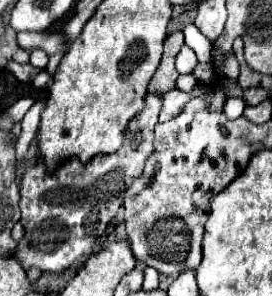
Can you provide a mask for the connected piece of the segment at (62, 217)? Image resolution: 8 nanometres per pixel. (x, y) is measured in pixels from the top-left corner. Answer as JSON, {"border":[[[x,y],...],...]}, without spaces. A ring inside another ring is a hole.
{"border":[[[148,95],[144,111],[130,121],[120,151],[112,155],[98,155],[88,165],[78,159],[70,159],[52,175],[46,173],[42,161],[26,169],[20,185],[20,223],[24,225],[26,235],[16,247],[16,259],[24,269],[38,267],[44,273],[62,273],[72,263],[84,261],[88,253],[94,253],[92,247],[98,235],[104,233],[118,213],[124,191],[138,175],[142,175],[144,163],[154,151],[152,137],[160,107],[160,95]]]}

